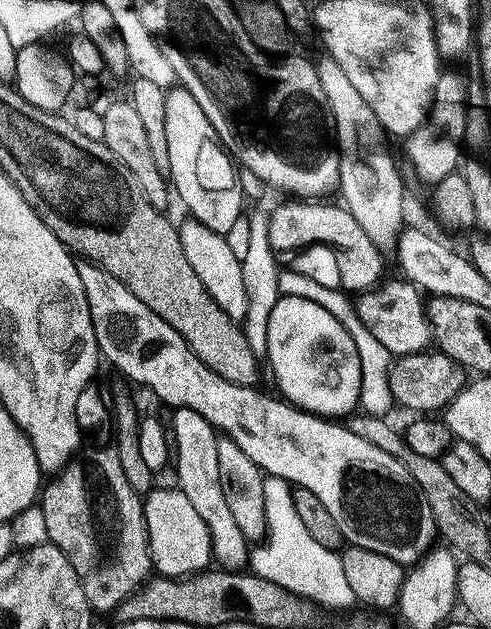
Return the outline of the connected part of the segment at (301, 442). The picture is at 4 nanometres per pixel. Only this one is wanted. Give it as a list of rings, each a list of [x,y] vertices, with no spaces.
[[[79,259],[78,269],[80,270],[80,282],[84,282],[84,294],[88,298],[88,310],[92,314],[92,326],[96,330],[96,342],[98,350],[103,361],[106,360],[112,367],[116,368],[122,375],[127,376],[134,384],[139,384],[142,388],[147,388],[152,395],[158,400],[163,400],[166,404],[171,404],[171,409],[177,410],[187,408],[188,410],[196,410],[196,414],[200,414],[200,418],[204,418],[213,426],[223,437],[229,437],[232,442],[240,446],[244,450],[248,458],[252,458],[256,466],[262,469],[267,477],[275,480],[285,480],[287,484],[294,488],[303,488],[304,490],[312,490],[312,494],[316,494],[316,498],[320,498],[320,502],[324,502],[324,506],[328,506],[328,511],[338,524],[345,541],[351,546],[360,549],[371,550],[372,553],[384,554],[392,558],[399,565],[405,568],[413,567],[424,555],[431,551],[438,540],[438,533],[435,524],[432,508],[428,504],[428,498],[423,494],[416,480],[412,478],[409,470],[403,464],[396,460],[391,454],[386,454],[377,446],[372,446],[371,442],[366,442],[359,435],[353,434],[346,428],[345,423],[335,422],[330,418],[314,416],[311,412],[303,412],[301,408],[294,407],[293,404],[285,399],[274,396],[261,396],[257,387],[245,388],[239,384],[228,382],[224,378],[220,378],[220,374],[216,374],[208,366],[204,366],[200,362],[200,358],[188,346],[188,342],[176,330],[172,330],[172,326],[168,326],[168,322],[164,322],[164,318],[160,318],[160,314],[156,314],[148,306],[144,306],[144,302],[140,302],[140,298],[136,298],[136,294],[132,294],[132,290],[128,290],[128,286],[124,286],[124,282],[120,282],[120,278],[112,278],[112,274],[108,274],[98,264],[92,264],[88,260]]]

